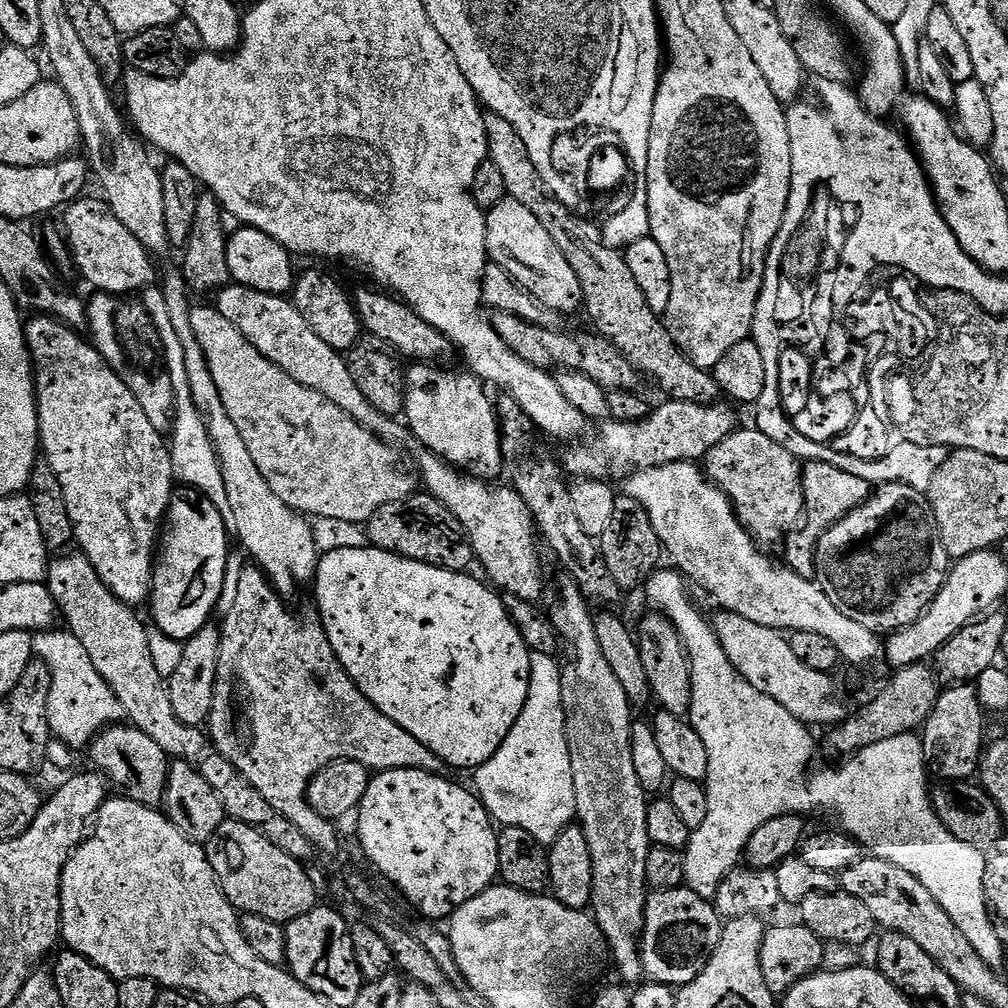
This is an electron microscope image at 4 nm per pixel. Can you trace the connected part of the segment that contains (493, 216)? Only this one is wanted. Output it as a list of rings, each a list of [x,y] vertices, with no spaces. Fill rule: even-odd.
[[[505,198],[498,206],[487,209],[486,219],[486,246],[491,263],[502,266],[512,280],[517,280],[527,292],[534,294],[536,300],[550,306],[550,310],[561,314],[581,311],[580,284],[574,270],[570,270],[570,262],[562,258],[562,250],[554,246],[554,238],[546,234],[542,222],[538,222],[526,206]]]

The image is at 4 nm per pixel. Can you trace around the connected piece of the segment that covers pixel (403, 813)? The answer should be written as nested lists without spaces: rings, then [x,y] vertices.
[[[409,768],[375,773],[368,781],[368,789],[354,816],[360,848],[369,862],[429,922],[440,922],[443,916],[444,919],[451,917],[461,904],[493,887],[500,871],[497,825],[475,791],[468,789],[467,792],[462,785],[446,777]]]

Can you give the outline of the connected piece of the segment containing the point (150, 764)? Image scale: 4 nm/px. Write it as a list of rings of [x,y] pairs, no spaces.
[[[117,723],[107,727],[92,740],[90,751],[92,760],[97,769],[102,773],[105,781],[116,788],[121,788],[127,799],[139,804],[160,806],[164,803],[164,791],[168,781],[170,757],[164,753],[162,746],[154,742],[142,730],[129,726],[127,723]]]

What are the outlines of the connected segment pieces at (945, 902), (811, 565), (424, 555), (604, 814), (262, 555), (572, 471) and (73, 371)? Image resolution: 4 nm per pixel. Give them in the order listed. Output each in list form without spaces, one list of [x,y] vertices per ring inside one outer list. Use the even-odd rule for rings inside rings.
[[[657,570],[648,577],[648,600],[651,607],[671,620],[677,635],[687,653],[692,670],[692,704],[688,707],[687,719],[691,728],[701,738],[706,748],[708,772],[702,781],[706,792],[706,818],[697,828],[691,829],[688,847],[683,849],[684,884],[704,900],[712,900],[716,888],[722,878],[741,863],[742,853],[747,849],[750,838],[758,826],[770,822],[779,816],[805,814],[804,812],[829,812],[840,819],[839,827],[851,836],[857,844],[863,846],[871,855],[879,860],[894,862],[894,866],[902,866],[930,894],[934,894],[934,902],[950,914],[950,922],[962,930],[962,935],[970,946],[974,946],[978,958],[986,966],[995,970],[1002,969],[1006,945],[998,938],[998,930],[988,911],[986,894],[984,893],[984,875],[986,874],[986,856],[983,851],[970,842],[958,842],[958,838],[947,834],[940,836],[920,836],[920,768],[922,772],[922,749],[915,735],[895,736],[886,738],[886,742],[874,742],[874,746],[866,746],[861,752],[849,756],[843,761],[841,768],[824,768],[816,772],[808,780],[808,763],[812,760],[812,736],[809,725],[802,723],[786,706],[774,702],[766,694],[754,690],[750,682],[746,682],[734,671],[726,658],[722,646],[718,642],[709,617],[703,616],[692,605],[688,592],[684,589],[686,580],[679,571],[664,572]]]
[[[809,460],[803,465],[800,481],[804,491],[804,511],[806,519],[799,525],[798,530],[787,533],[783,541],[783,563],[791,568],[794,574],[809,578],[816,575],[816,543],[820,535],[836,520],[840,520],[850,510],[868,499],[870,485],[854,474],[846,474],[846,470],[838,470],[838,466],[830,466],[830,462]]]
[[[413,494],[398,502],[389,502],[368,519],[367,543],[374,548],[410,558],[414,562],[429,564],[435,568],[445,568],[451,572],[463,572],[474,564],[472,543],[464,533],[464,527],[438,502],[427,494]]]
[[[564,578],[560,584],[560,597],[552,604],[550,619],[553,630],[567,650],[568,661],[563,661],[560,670],[562,686],[562,706],[564,707],[564,729],[566,746],[572,763],[574,794],[576,795],[576,820],[584,829],[586,846],[592,859],[592,903],[591,915],[600,930],[603,943],[612,951],[612,960],[624,980],[639,981],[644,976],[640,961],[638,937],[644,929],[644,901],[648,879],[646,878],[646,854],[650,841],[646,834],[646,810],[650,803],[644,788],[638,782],[634,762],[630,758],[630,734],[634,717],[634,705],[622,690],[609,663],[605,661],[594,632],[594,612],[589,601],[580,593],[580,585],[571,578]]]
[[[179,271],[163,273],[162,289],[166,298],[167,312],[174,325],[174,334],[178,334],[178,342],[182,342],[182,354],[186,356],[186,382],[190,382],[190,398],[204,420],[206,434],[210,434],[210,442],[214,446],[214,454],[218,458],[218,466],[222,472],[222,482],[226,482],[226,498],[230,502],[231,527],[234,536],[244,543],[244,548],[253,556],[255,567],[264,571],[271,581],[272,587],[285,598],[290,598],[299,584],[313,579],[316,574],[316,536],[307,519],[295,512],[274,490],[270,490],[270,482],[262,478],[258,466],[254,466],[254,458],[246,447],[242,434],[238,434],[238,426],[234,426],[230,414],[226,414],[226,406],[222,406],[222,394],[218,394],[218,386],[214,386],[214,374],[210,374],[210,366],[202,348],[198,346],[198,338],[194,338],[194,328],[190,326],[190,314],[193,301],[188,301],[190,289]]]
[[[665,399],[649,411],[644,420],[622,422],[609,419],[601,423],[596,436],[585,444],[572,448],[562,458],[562,468],[569,477],[604,480],[607,472],[631,473],[641,468],[653,468],[662,464],[700,462],[708,452],[732,432],[737,431],[737,409],[728,402],[699,404],[685,400]]]
[[[36,314],[31,317],[32,321],[29,319],[24,325],[24,341],[28,347],[28,353],[32,355],[32,371],[36,378],[36,413],[38,414],[38,422],[40,423],[40,447],[42,449],[43,459],[47,460],[50,467],[54,470],[54,474],[58,474],[58,483],[62,485],[62,494],[66,497],[66,510],[70,513],[70,522],[72,523],[72,535],[74,537],[74,544],[77,549],[88,559],[90,566],[94,566],[94,570],[98,570],[98,578],[102,578],[102,582],[106,582],[106,586],[123,604],[130,604],[133,606],[139,606],[140,603],[147,601],[149,599],[152,590],[152,570],[154,567],[154,553],[158,548],[158,541],[162,536],[162,521],[167,517],[168,505],[172,503],[172,493],[174,491],[174,473],[172,470],[172,454],[169,445],[166,443],[165,437],[162,432],[154,428],[148,418],[146,418],[146,413],[142,410],[142,406],[138,404],[138,398],[135,397],[128,389],[128,384],[125,377],[121,375],[119,371],[116,371],[111,366],[109,366],[106,361],[103,360],[102,354],[98,352],[96,348],[93,348],[91,343],[77,329],[69,328],[68,325],[63,324],[60,320],[56,319],[54,316],[43,316],[41,314]]]

